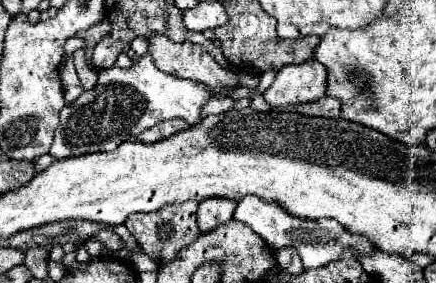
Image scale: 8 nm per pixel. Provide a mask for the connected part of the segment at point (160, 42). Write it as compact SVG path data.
M156 34L156 36L150 38L150 50L148 50L148 52L152 54L156 66L162 68L166 74L200 82L200 84L204 84L206 88L210 88L212 96L220 96L220 94L224 94L224 92L234 90L234 88L240 86L238 76L236 76L232 70L226 70L226 68L222 68L220 64L216 64L216 60L214 60L208 52L204 52L202 46L198 46L198 44L192 44L192 42L176 44L176 42L168 40L166 36Z

